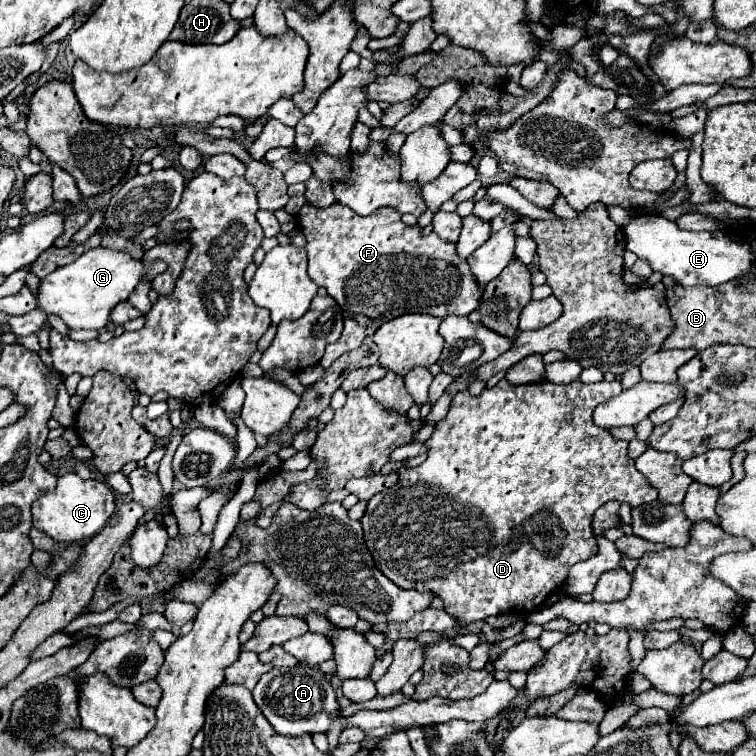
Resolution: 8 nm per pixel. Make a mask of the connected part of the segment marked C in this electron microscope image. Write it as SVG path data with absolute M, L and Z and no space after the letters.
M66 473L58 477L54 493L42 491L40 497L32 503L32 519L34 527L50 535L54 541L80 543L96 535L110 515L114 513L114 493L112 489L98 479L80 479L76 473Z

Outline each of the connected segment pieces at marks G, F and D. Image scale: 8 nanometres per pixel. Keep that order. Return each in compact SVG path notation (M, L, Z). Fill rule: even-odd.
M94 247L84 251L74 263L56 269L52 275L40 281L38 307L48 315L60 315L70 329L94 329L102 331L108 325L110 311L116 303L128 301L130 293L138 287L142 279L148 283L152 277L164 273L168 265L164 261L154 261L150 265L142 263L142 259L134 259L126 251Z
M334 203L326 209L314 209L312 205L304 205L296 215L298 227L306 237L308 249L308 275L322 287L328 289L328 295L336 299L344 313L344 331L336 343L330 343L324 351L324 359L320 365L328 369L342 353L358 349L364 337L374 335L380 323L396 315L406 313L426 313L444 319L446 315L466 317L480 305L482 287L472 279L472 271L466 259L456 255L456 243L442 241L434 231L424 235L418 225L408 227L402 223L402 215L392 207L382 207L368 217L356 215L350 207Z
M502 379L498 385L484 389L480 395L470 395L468 391L460 391L454 395L452 405L448 409L448 415L436 425L436 431L426 441L428 445L428 459L420 463L418 467L402 467L398 471L398 483L396 487L390 487L388 491L382 491L380 495L374 495L368 501L368 509L362 517L362 529L366 545L376 561L376 567L398 587L402 589L416 589L416 591L432 591L438 593L444 601L444 609L460 623L474 623L482 621L488 615L508 613L508 611L526 611L538 609L544 599L558 587L564 585L568 571L574 563L586 561L596 555L596 541L592 535L592 517L596 509L608 501L618 503L630 503L630 507L638 507L644 503L650 503L656 499L656 489L644 481L644 475L634 467L634 461L628 459L626 441L614 439L606 429L600 429L592 421L592 411L596 405L612 399L622 391L622 385L618 379L614 381L600 381L594 385L584 385L580 379L568 383L568 385L556 385L550 381L542 383L528 383L528 385L510 385L506 379Z

